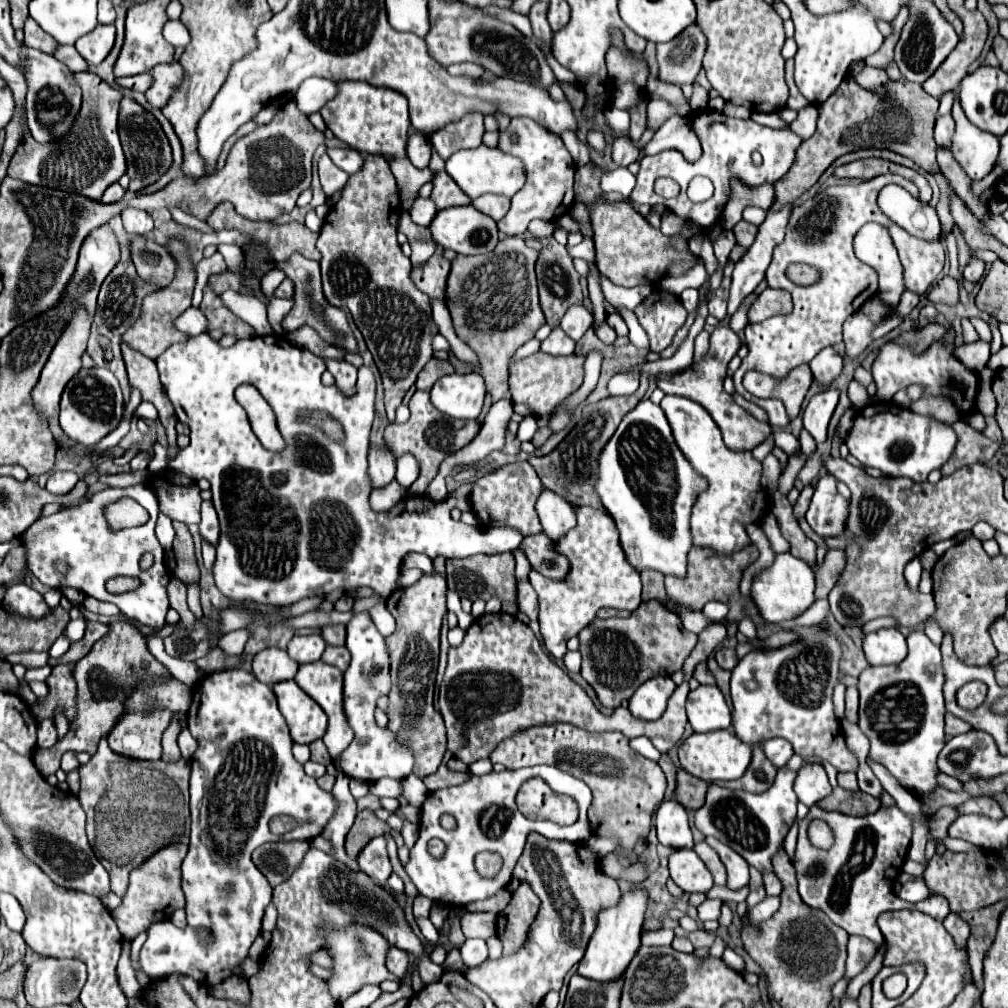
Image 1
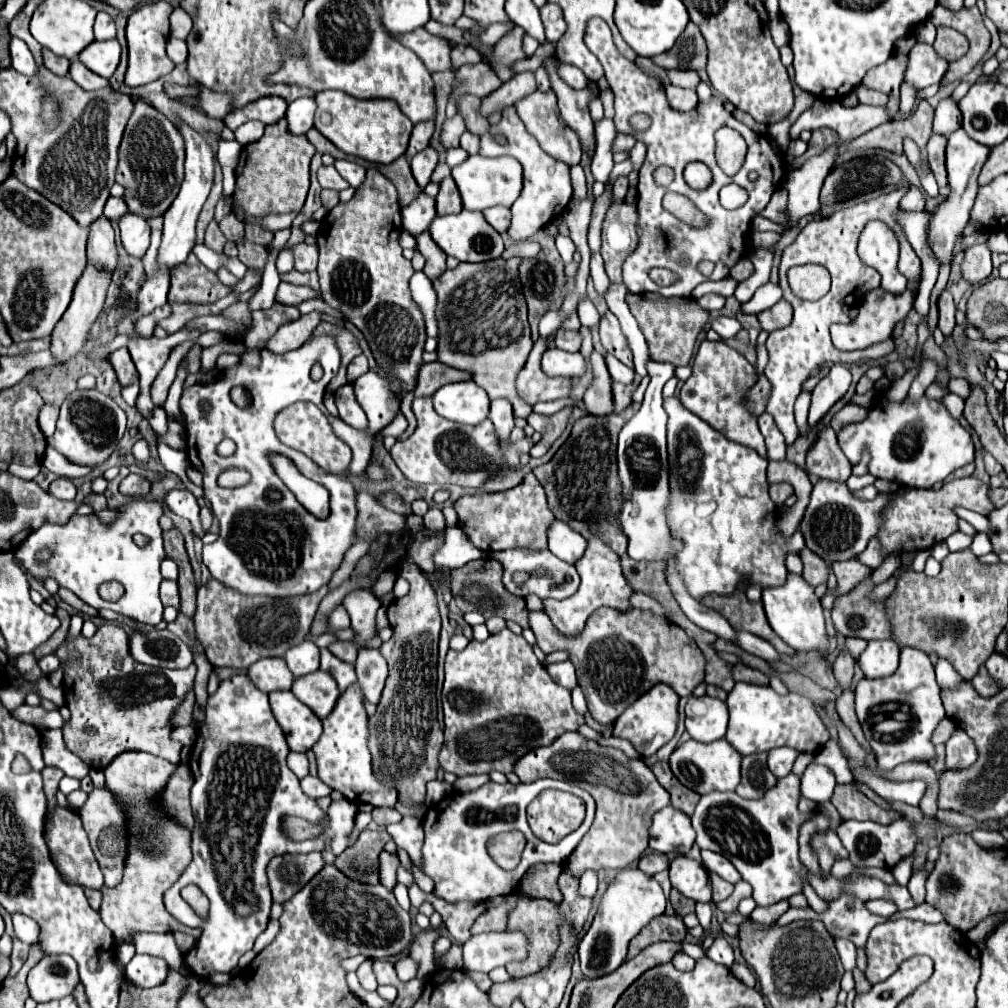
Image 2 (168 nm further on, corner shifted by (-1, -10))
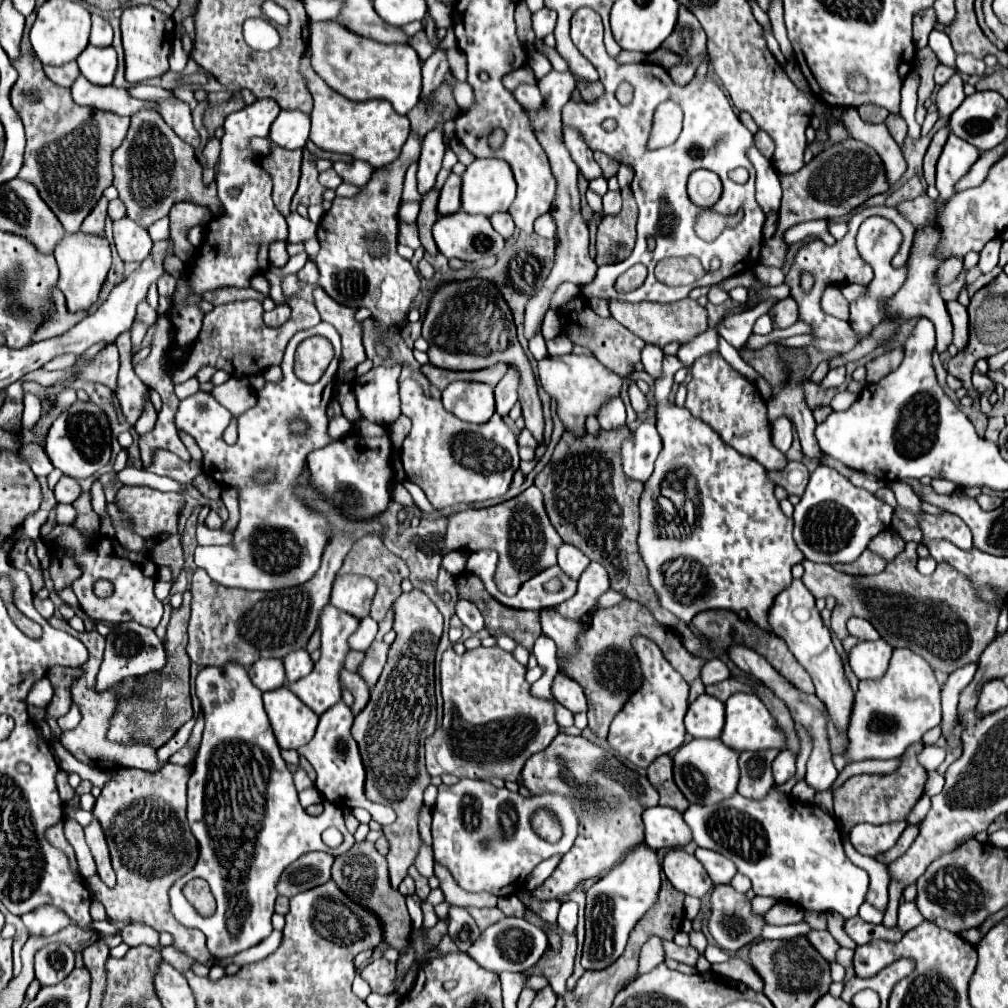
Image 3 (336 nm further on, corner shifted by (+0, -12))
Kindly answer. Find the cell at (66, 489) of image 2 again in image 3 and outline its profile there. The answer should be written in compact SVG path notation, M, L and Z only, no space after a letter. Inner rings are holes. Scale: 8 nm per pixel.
M61 476L61 480L57 482L55 486L55 498L57 502L61 504L73 504L77 500L77 496L81 494L81 486L75 478L69 478L69 476Z

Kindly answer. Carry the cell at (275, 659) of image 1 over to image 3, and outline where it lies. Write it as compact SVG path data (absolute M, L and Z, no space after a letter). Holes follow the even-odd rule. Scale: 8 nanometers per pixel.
M263 658L257 660L251 668L249 668L249 676L253 680L253 684L261 690L261 692L269 692L269 690L277 690L285 684L285 668L283 662L277 658Z

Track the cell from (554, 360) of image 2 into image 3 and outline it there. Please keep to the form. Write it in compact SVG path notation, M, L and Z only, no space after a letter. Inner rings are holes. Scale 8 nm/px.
M567 354L567 356L547 356L539 360L539 380L545 392L557 400L557 414L561 422L565 424L567 430L583 436L585 432L585 418L589 414L597 416L599 406L611 398L617 396L621 390L621 376L607 370L595 356L577 356L577 354Z

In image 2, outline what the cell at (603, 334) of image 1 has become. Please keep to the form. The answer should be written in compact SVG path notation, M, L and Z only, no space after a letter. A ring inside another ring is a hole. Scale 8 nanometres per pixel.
M612 354L606 356L606 364L608 364L608 370L610 370L610 374L612 374L612 378L614 378L616 382L624 382L624 384L632 384L632 382L634 382L634 370L628 368L628 366L624 366L624 364L622 364L618 358L614 358Z

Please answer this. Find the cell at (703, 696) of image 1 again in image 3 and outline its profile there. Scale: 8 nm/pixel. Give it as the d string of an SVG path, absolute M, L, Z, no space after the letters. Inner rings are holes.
M703 694L687 710L685 728L693 738L719 738L725 724L725 706L721 700Z

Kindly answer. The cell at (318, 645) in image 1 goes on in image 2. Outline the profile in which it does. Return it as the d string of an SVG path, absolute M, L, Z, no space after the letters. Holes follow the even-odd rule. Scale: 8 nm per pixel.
M304 640L300 646L294 646L292 650L288 650L288 654L284 656L284 660L286 660L290 672L296 678L320 668L318 646L314 642L310 642L310 640Z

